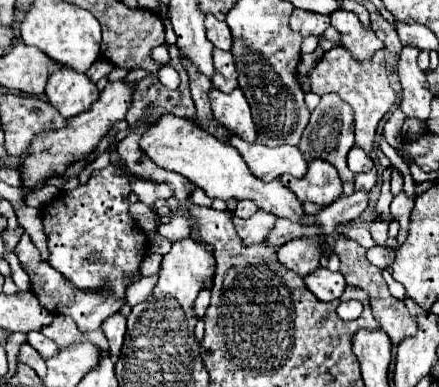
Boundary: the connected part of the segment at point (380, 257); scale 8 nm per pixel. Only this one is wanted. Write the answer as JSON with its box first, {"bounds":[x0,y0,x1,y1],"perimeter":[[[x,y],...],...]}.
{"bounds":[367,246,395,268],"perimeter":[[[373,246],[373,248],[369,248],[367,250],[367,260],[371,262],[371,264],[375,264],[375,266],[379,266],[379,268],[387,268],[389,266],[389,262],[393,260],[393,254],[395,254],[395,248],[391,250],[391,252],[385,252],[383,248],[377,248],[377,246]]]}

